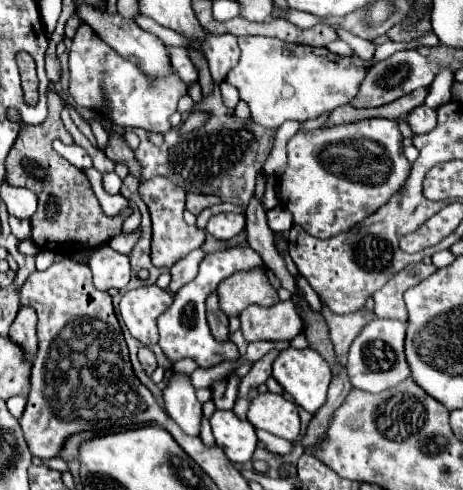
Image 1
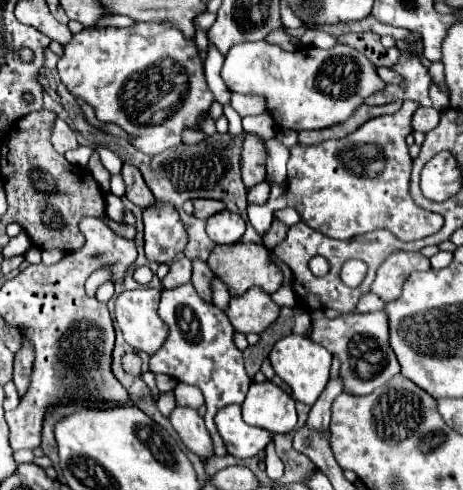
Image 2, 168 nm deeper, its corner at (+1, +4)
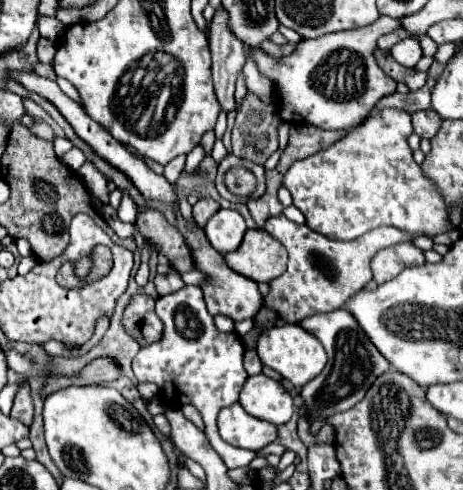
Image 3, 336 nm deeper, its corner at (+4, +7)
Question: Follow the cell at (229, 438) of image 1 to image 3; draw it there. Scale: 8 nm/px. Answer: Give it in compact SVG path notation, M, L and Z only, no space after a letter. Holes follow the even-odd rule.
M234 403L220 411L218 429L220 437L226 443L250 451L260 451L276 439L276 427L268 421L248 415L240 403Z

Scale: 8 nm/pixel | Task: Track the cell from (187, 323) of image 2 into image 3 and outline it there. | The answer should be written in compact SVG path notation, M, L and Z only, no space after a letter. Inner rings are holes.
M182 287L176 293L162 295L156 301L156 315L164 321L164 337L158 345L148 349L140 349L132 361L132 369L136 379L154 381L160 391L166 407L182 407L184 403L192 403L206 425L206 435L216 453L222 457L228 469L246 467L256 455L246 449L238 449L228 445L218 435L216 417L222 407L228 407L238 401L238 393L248 379L244 371L242 357L244 345L236 333L220 333L214 325L214 317L208 313L204 303L204 293L200 287Z

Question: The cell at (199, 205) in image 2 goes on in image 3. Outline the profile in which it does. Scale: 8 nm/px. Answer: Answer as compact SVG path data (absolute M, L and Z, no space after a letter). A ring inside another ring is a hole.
M198 199L198 203L192 207L192 213L194 213L194 219L200 227L206 225L206 221L220 209L220 205L212 199Z

